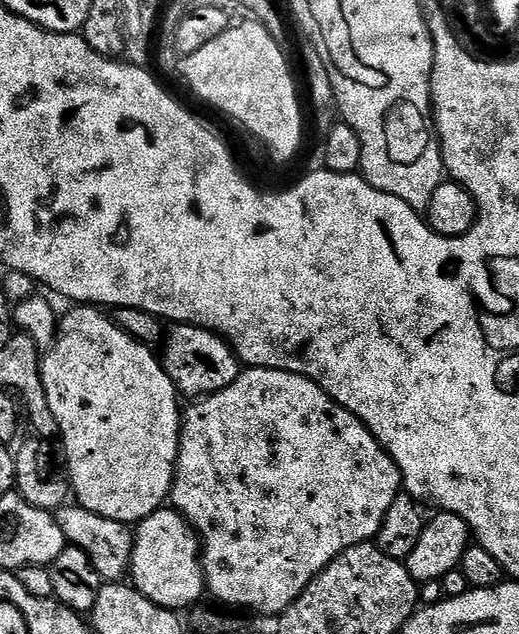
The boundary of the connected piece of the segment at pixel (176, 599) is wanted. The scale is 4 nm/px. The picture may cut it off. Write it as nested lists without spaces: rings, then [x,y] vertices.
[[[174,509],[154,511],[133,531],[135,548],[131,554],[130,582],[158,607],[190,609],[205,595],[201,544],[191,524]]]

